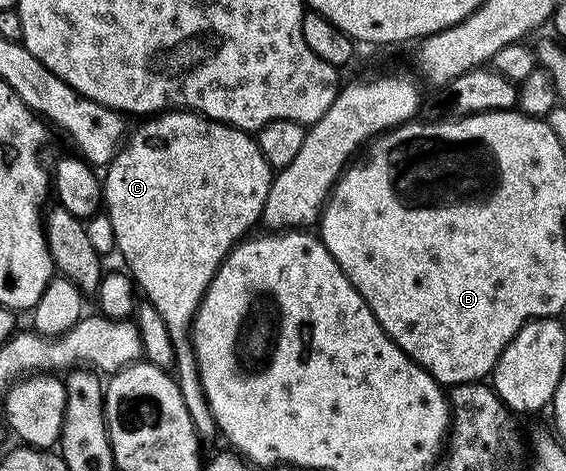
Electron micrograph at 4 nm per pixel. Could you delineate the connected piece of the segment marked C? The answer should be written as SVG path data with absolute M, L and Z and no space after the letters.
M164 110L153 116L147 117L143 126L133 127L132 133L123 141L122 146L118 149L118 155L112 159L110 165L105 167L104 181L102 182L102 197L104 199L104 212L112 220L112 232L116 232L116 250L126 261L125 269L133 278L135 287L140 291L141 297L152 308L156 308L156 312L160 312L160 320L164 320L166 331L170 337L170 343L174 345L174 360L172 363L172 373L178 380L178 387L184 396L184 404L188 407L188 416L192 416L192 424L196 424L196 432L198 438L202 442L203 447L210 448L214 441L219 441L220 435L218 425L212 416L212 408L206 399L204 392L204 384L200 380L200 368L196 360L196 352L194 351L194 339L192 337L192 327L194 325L194 317L202 303L202 297L206 295L206 289L210 287L210 282L216 276L216 272L220 268L220 264L226 259L230 249L239 242L243 241L251 233L250 226L258 226L262 209L264 208L264 200L268 200L268 188L272 177L272 167L268 164L268 160L264 160L264 156L258 147L257 137L253 133L241 130L235 126L229 126L223 122L217 122L211 118L206 118L203 114L195 114L193 110Z

